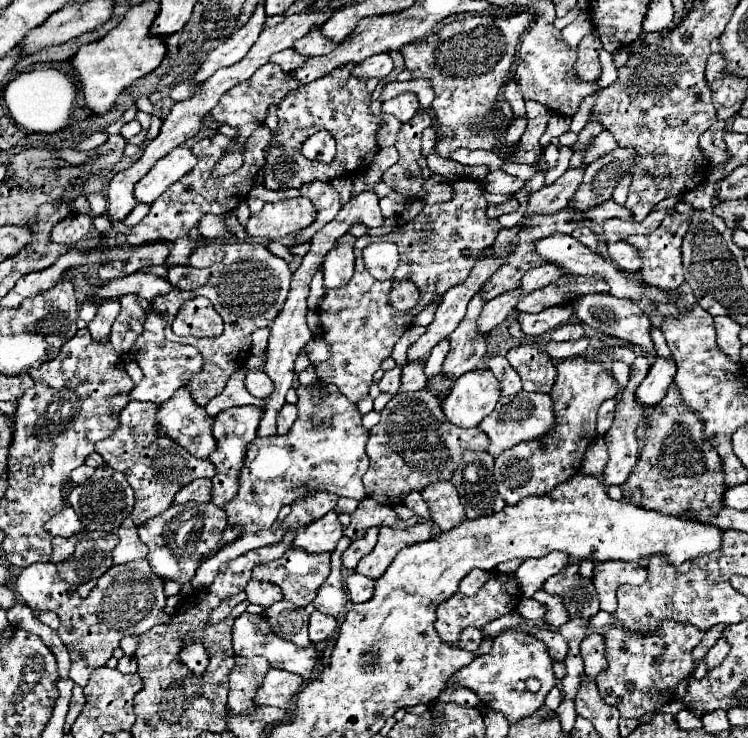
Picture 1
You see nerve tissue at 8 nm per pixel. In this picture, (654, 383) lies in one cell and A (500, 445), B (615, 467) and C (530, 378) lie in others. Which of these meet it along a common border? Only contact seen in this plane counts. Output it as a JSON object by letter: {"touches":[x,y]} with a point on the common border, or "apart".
{"A":"apart","B":{"touches":[638,386]},"C":"apart"}

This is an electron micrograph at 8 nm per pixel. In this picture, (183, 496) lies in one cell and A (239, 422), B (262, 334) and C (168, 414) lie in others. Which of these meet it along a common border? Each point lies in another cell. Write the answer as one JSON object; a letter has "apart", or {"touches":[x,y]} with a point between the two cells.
{"A":{"touches":[211,490]},"B":"apart","C":"apart"}

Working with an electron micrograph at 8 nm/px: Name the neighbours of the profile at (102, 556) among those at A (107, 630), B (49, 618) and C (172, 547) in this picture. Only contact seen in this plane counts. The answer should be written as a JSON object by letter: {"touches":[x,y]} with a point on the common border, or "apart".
{"A":{"touches":[63,578]},"B":"apart","C":"apart"}

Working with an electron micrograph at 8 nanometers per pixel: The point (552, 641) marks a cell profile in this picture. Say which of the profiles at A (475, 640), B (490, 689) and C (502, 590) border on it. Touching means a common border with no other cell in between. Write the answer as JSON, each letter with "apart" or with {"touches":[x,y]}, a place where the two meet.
{"A":"apart","B":{"touches":[542,643]},"C":"apart"}

